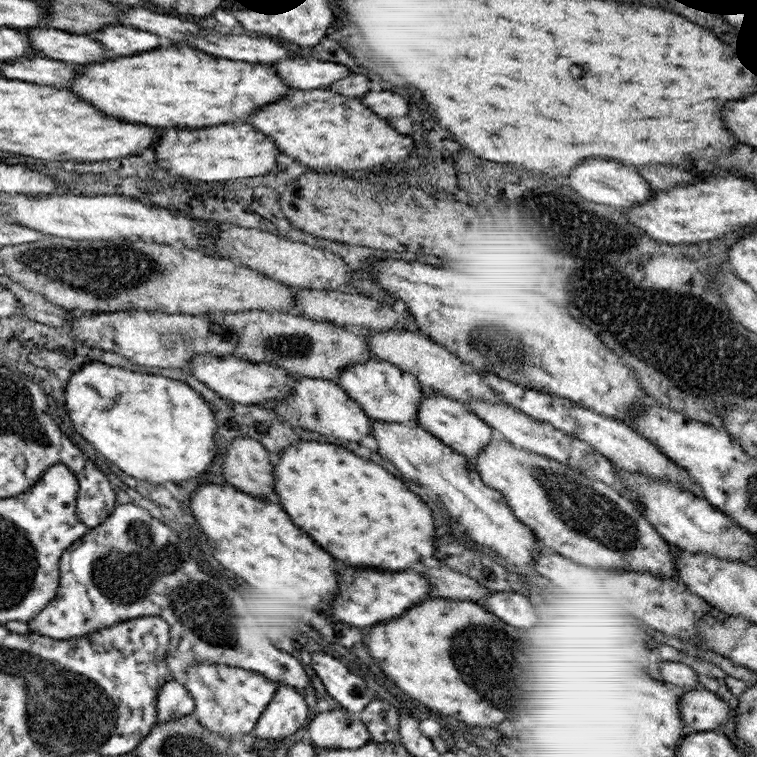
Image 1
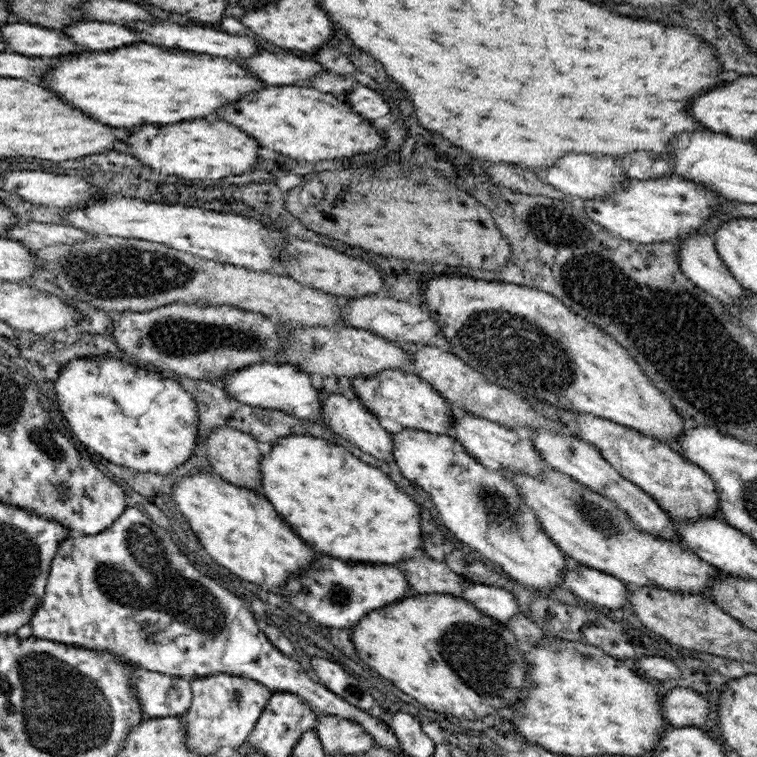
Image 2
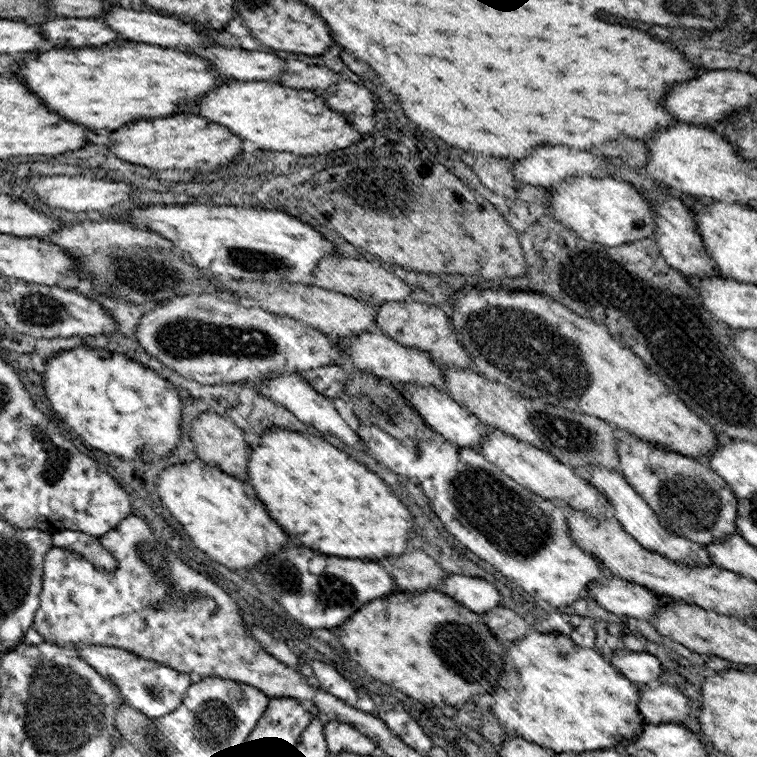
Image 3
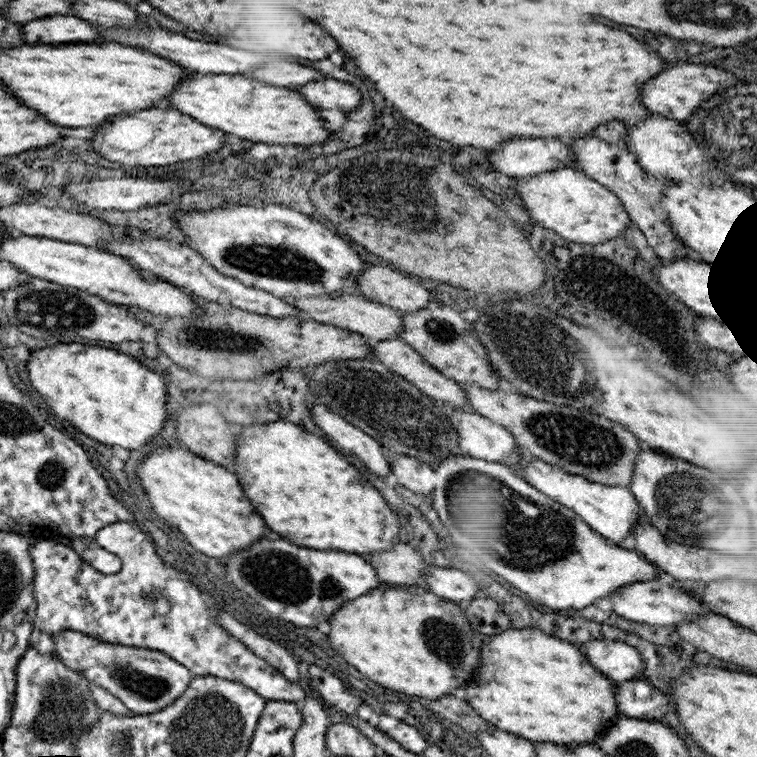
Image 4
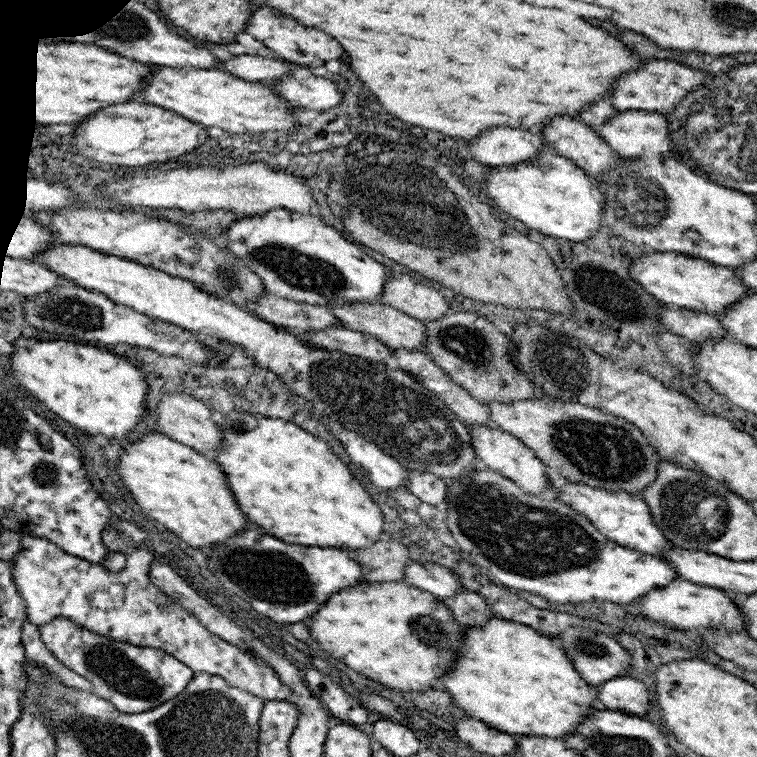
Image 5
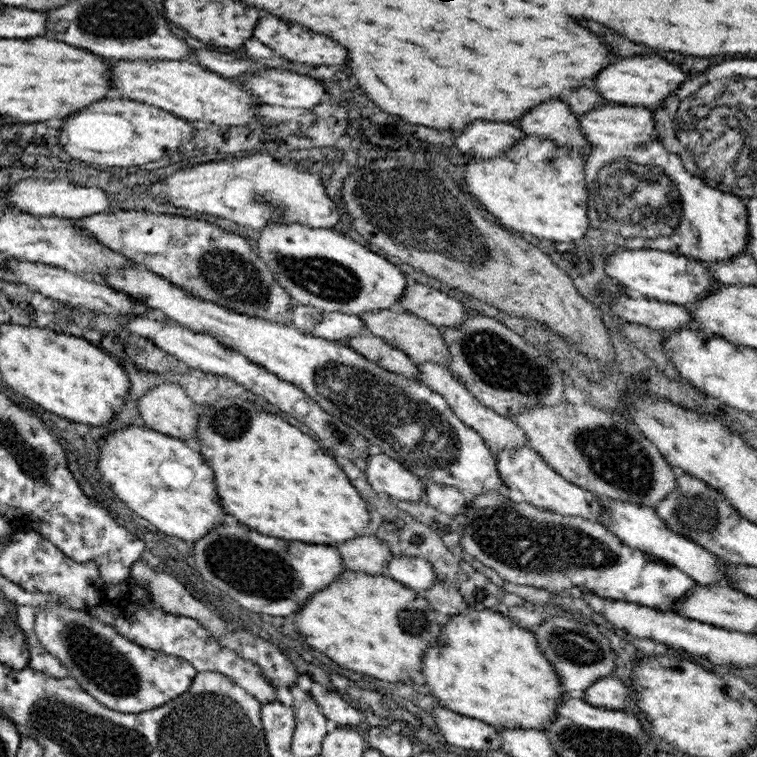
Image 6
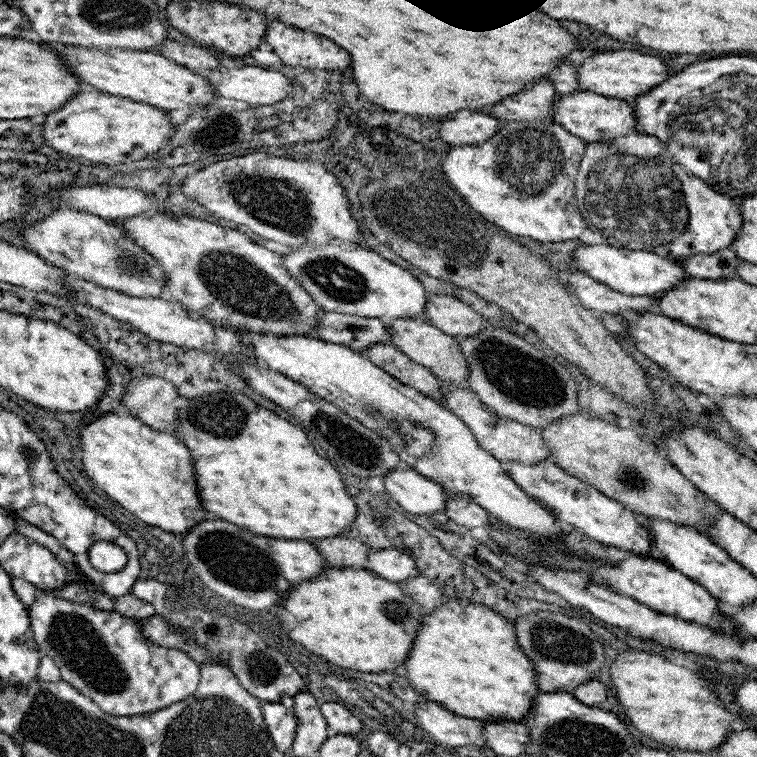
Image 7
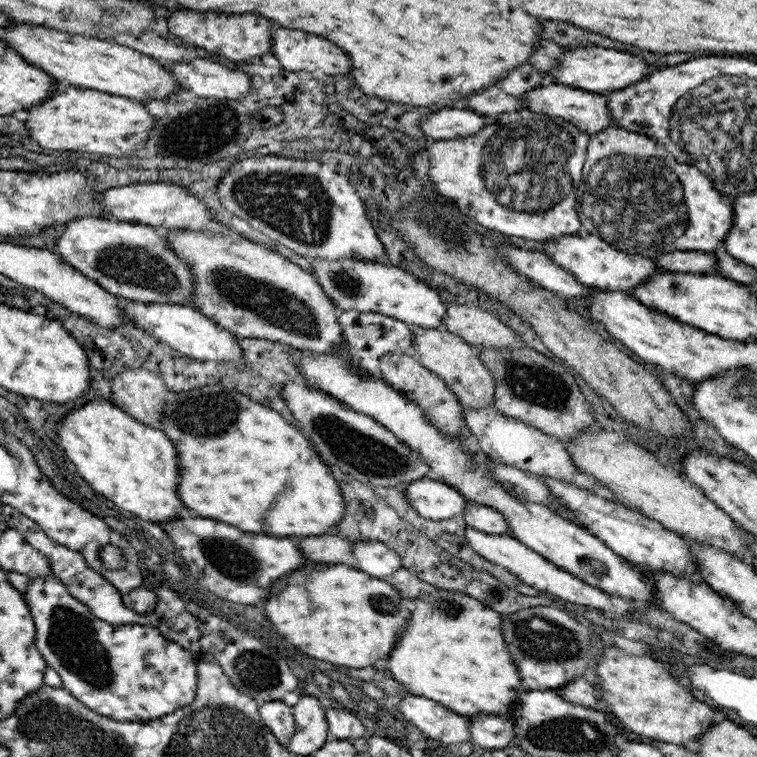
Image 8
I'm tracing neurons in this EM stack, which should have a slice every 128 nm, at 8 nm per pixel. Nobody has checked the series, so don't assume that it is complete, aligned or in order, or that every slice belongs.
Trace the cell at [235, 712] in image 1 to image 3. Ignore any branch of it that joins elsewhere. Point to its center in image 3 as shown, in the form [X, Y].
[211, 726]

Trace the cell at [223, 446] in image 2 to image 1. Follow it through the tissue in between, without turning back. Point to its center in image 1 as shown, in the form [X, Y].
[248, 466]

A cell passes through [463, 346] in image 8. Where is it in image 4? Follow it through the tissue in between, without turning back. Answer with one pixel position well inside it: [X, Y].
[375, 322]

